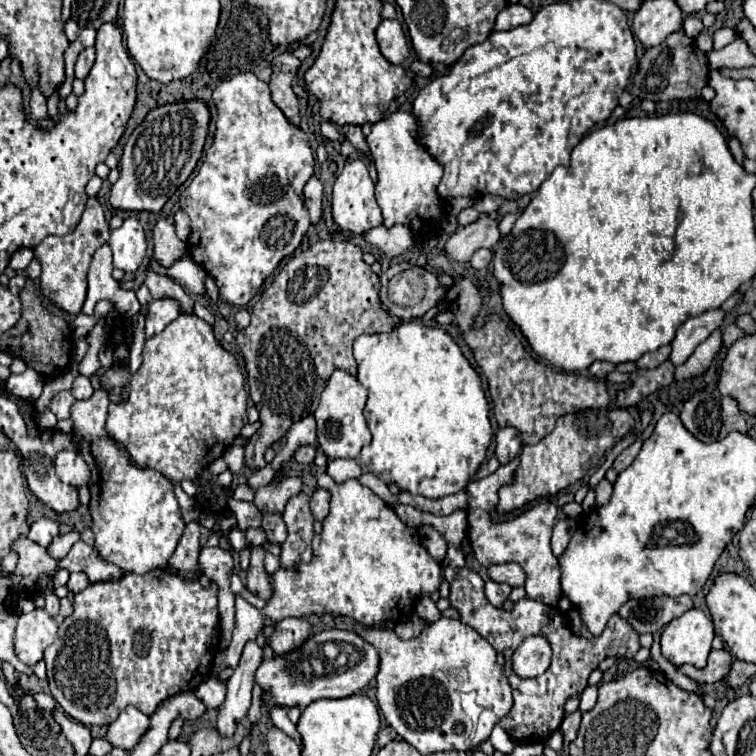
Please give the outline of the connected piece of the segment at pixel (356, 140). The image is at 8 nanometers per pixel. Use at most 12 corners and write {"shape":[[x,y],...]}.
{"shape":[[345,125],[346,139],[367,155],[369,148],[361,127]]}

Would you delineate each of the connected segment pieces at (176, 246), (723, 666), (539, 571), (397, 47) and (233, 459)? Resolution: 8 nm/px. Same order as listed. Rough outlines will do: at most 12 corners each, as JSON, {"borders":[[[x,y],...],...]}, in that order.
{"borders":[[[174,224],[154,226],[154,260],[172,266],[186,252]],[[712,650],[706,668],[686,664],[680,670],[700,684],[728,676],[734,656]],[[518,458],[466,486],[468,538],[482,566],[516,562],[526,596],[556,606],[556,504],[492,522]],[[382,20],[376,30],[382,56],[402,64],[410,54],[398,20]],[[232,446],[222,456],[232,476],[244,466],[244,446]]]}

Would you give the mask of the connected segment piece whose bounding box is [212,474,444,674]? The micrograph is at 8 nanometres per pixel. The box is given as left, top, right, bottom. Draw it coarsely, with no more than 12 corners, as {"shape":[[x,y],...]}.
{"shape":[[322,474],[312,562],[274,574],[264,610],[236,596],[212,674],[282,618],[408,618],[442,564],[358,480]]}

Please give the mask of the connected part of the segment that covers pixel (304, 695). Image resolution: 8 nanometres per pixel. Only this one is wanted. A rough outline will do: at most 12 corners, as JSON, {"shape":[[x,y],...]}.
{"shape":[[314,632],[266,658],[254,682],[268,704],[346,698],[376,676],[354,632]]}

